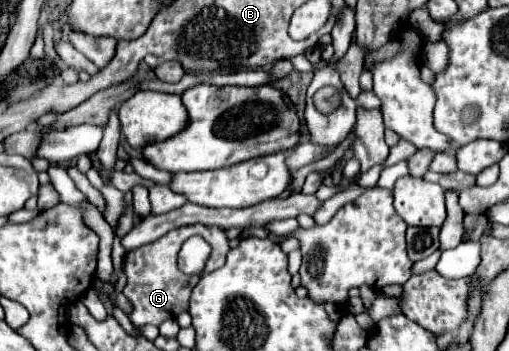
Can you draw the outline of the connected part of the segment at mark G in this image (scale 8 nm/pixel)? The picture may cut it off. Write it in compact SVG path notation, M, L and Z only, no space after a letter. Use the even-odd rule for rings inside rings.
M185 225L179 229L173 229L167 235L163 235L161 239L149 243L149 245L141 245L127 253L127 265L125 265L127 287L123 289L123 295L129 299L131 309L133 309L127 315L133 323L133 327L141 329L145 325L159 325L161 321L175 319L179 313L187 311L191 291L199 283L199 277L177 277L177 253L191 235L199 235L211 245L211 255L207 259L203 273L211 273L211 271L219 269L225 263L225 257L229 251L229 239L227 239L225 231L205 227L205 225Z

